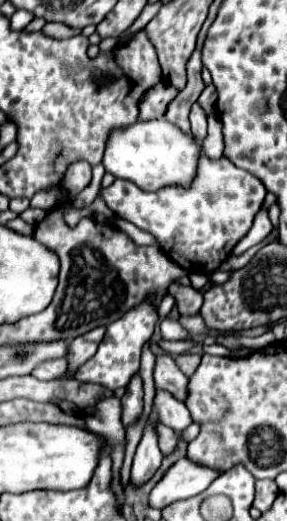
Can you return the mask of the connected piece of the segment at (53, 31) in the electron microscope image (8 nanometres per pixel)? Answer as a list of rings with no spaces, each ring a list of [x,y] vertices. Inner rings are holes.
[[[46,23],[42,27],[42,33],[48,35],[48,37],[54,37],[54,39],[68,39],[72,35],[78,35],[80,29],[70,29],[70,27],[62,25],[62,23]]]

